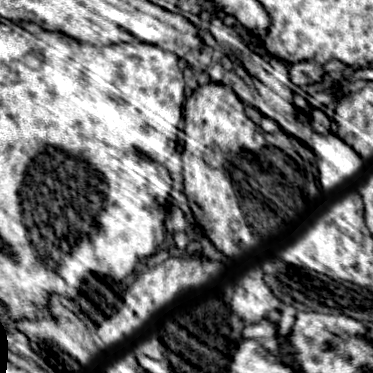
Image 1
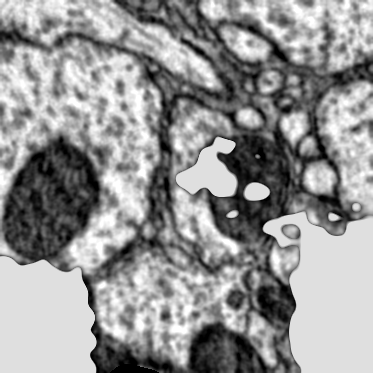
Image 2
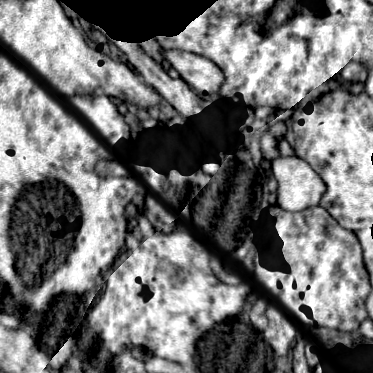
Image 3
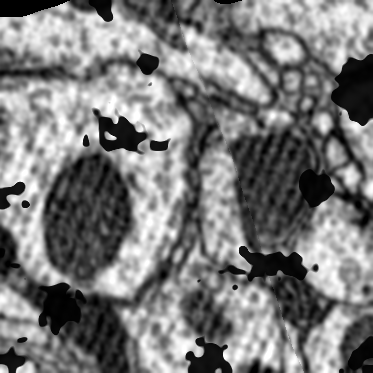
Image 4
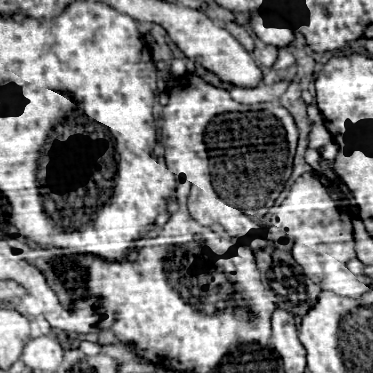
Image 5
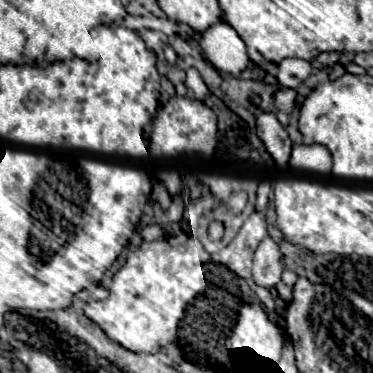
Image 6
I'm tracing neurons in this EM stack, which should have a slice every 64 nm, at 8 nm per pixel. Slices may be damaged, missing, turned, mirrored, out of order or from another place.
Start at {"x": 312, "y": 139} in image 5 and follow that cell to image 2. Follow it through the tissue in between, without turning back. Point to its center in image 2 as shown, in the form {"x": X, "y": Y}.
{"x": 309, "y": 148}

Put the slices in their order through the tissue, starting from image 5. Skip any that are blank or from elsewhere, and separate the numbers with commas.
5, 4, 2, 3, 1, 6

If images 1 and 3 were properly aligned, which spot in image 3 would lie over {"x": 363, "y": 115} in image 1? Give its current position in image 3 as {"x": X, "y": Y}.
{"x": 319, "y": 132}

